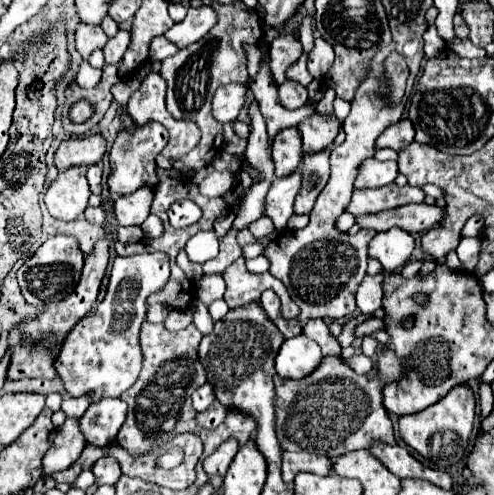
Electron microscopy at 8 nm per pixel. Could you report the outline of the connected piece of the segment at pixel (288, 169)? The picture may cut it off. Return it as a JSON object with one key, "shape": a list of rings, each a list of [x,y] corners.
{"shape":[[[289,127],[289,129],[281,129],[277,133],[277,137],[273,139],[271,145],[271,155],[273,155],[273,163],[275,163],[275,175],[277,177],[285,177],[289,173],[293,173],[303,157],[301,151],[301,133],[297,127]]]}

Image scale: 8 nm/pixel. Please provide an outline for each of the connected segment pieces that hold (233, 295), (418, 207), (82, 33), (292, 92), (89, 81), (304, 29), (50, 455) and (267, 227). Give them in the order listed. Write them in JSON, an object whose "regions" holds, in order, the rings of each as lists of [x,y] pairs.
{"regions":[[[[239,257],[225,273],[223,273],[223,279],[227,283],[227,291],[225,291],[225,301],[231,309],[235,307],[241,307],[249,301],[257,301],[261,297],[261,293],[265,289],[273,289],[277,291],[279,299],[285,303],[285,317],[291,319],[291,317],[297,317],[299,309],[295,307],[295,311],[291,311],[291,297],[285,289],[285,285],[281,281],[277,281],[271,273],[251,273],[247,267],[245,267],[245,257]]],[[[409,203],[399,209],[357,217],[357,223],[375,231],[389,231],[391,227],[401,227],[407,233],[423,233],[425,229],[433,229],[433,225],[439,225],[441,217],[445,217],[443,207],[427,203]]],[[[79,23],[77,27],[77,35],[75,35],[75,47],[77,51],[83,55],[83,59],[89,59],[89,55],[97,49],[105,47],[105,41],[109,37],[103,33],[103,29],[99,25],[85,25]]],[[[285,81],[279,87],[279,99],[281,99],[283,107],[299,109],[307,101],[307,89],[303,85],[297,85],[297,81]]],[[[83,61],[79,75],[77,75],[77,83],[83,89],[93,89],[99,83],[99,79],[101,79],[101,69],[93,69],[87,61]]],[[[307,15],[303,21],[302,27],[300,29],[300,41],[303,46],[303,50],[305,53],[309,54],[314,46],[314,34],[312,29],[312,20],[313,17]]],[[[71,417],[57,429],[53,445],[43,457],[45,473],[51,475],[55,471],[63,471],[71,467],[79,459],[83,447],[85,447],[85,437],[79,429],[79,419]]],[[[261,217],[259,221],[251,223],[248,229],[255,237],[265,237],[265,235],[273,233],[275,227],[273,227],[273,221],[269,221],[269,217]]]]}

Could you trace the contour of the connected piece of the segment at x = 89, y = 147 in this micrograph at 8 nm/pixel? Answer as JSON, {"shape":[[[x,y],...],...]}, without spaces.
{"shape":[[[97,135],[89,137],[77,137],[77,139],[67,139],[61,143],[61,147],[55,153],[55,165],[59,171],[65,171],[75,165],[95,165],[103,159],[107,147],[105,139]]]}

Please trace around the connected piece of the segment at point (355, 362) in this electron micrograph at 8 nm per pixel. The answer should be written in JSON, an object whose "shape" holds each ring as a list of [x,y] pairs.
{"shape":[[[353,355],[347,359],[347,365],[357,373],[357,375],[369,375],[369,371],[373,369],[373,361],[369,357],[361,355]]]}

